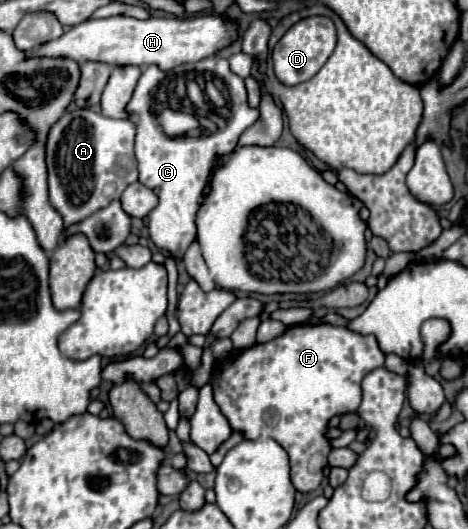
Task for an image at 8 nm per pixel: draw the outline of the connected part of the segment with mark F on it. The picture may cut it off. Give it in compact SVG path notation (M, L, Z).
M299 324L299 326L289 326L285 330L283 336L267 342L267 344L255 344L253 348L247 348L247 350L241 350L237 356L233 358L227 358L221 368L219 368L219 376L211 382L215 386L215 402L219 402L219 408L223 410L223 414L227 416L227 420L231 422L231 428L237 432L243 432L245 438L249 440L255 440L255 438L275 438L289 454L291 458L291 480L293 480L293 486L299 490L299 492L313 492L315 488L319 488L321 480L323 480L323 468L327 466L327 454L331 450L329 446L329 440L325 436L327 432L327 422L329 418L333 418L335 414L345 414L345 412L355 412L361 404L361 380L375 368L383 366L383 360L385 360L385 354L379 350L379 344L375 342L375 338L371 336L363 336L363 334L357 334L357 332L351 332L347 330L345 326L331 326L331 324L319 324L319 326L311 326L311 324Z

